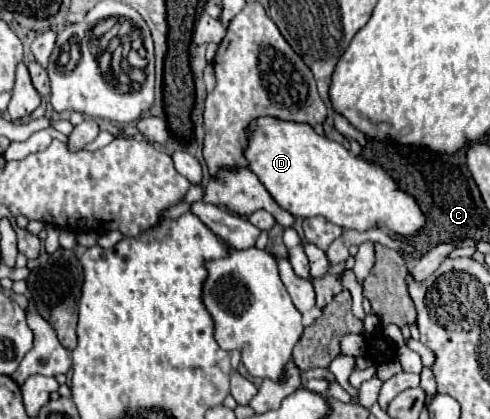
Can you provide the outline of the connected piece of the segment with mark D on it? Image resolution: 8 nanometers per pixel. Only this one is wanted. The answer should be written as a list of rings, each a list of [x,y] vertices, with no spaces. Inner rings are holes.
[[[258,118],[250,126],[248,136],[248,150],[244,156],[250,162],[250,170],[258,176],[258,180],[266,186],[272,198],[278,202],[280,208],[288,210],[292,216],[312,218],[324,216],[326,220],[338,224],[340,228],[354,228],[366,232],[374,226],[390,230],[402,238],[418,236],[422,226],[426,226],[426,216],[420,210],[420,204],[414,196],[400,190],[396,180],[378,164],[364,160],[362,156],[354,156],[342,144],[328,140],[314,132],[310,124],[296,124],[296,122],[276,122],[276,118]]]

